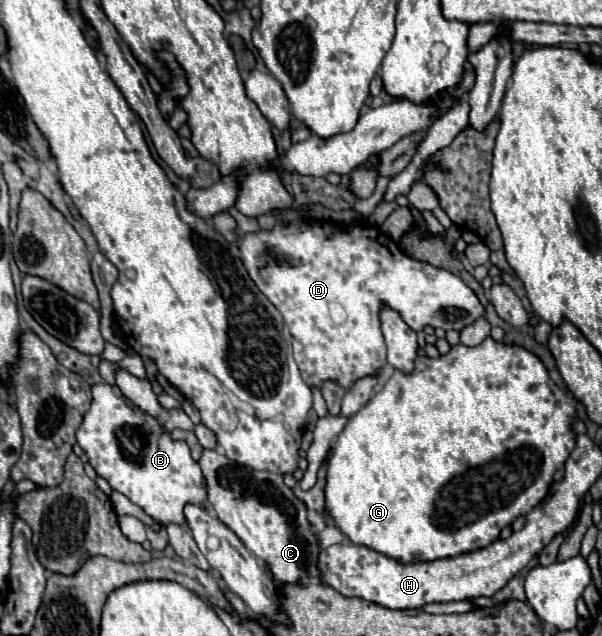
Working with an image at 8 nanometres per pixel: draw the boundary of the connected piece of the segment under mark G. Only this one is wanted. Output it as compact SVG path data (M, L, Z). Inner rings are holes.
M486 337L476 347L458 343L446 355L440 355L436 359L426 355L416 357L412 373L396 369L384 387L348 419L344 431L338 435L328 459L326 513L332 515L336 525L342 529L342 533L348 535L352 543L370 545L370 549L378 549L378 553L386 553L388 557L398 557L398 561L434 561L482 549L498 539L502 527L510 525L516 517L530 513L548 495L554 473L564 467L570 451L576 445L576 433L572 431L576 419L576 399L552 381L548 369L534 353L526 351L520 345L504 345L492 337Z

